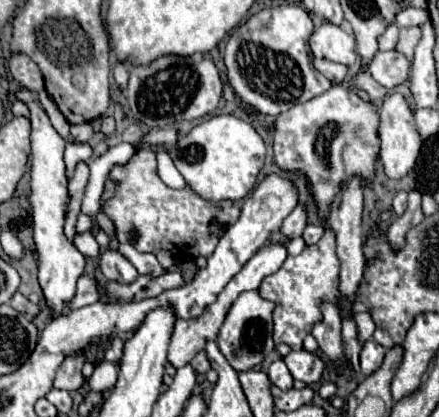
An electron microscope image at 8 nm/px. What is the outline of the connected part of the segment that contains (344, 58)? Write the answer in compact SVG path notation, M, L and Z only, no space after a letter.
M322 23L310 37L310 49L314 57L322 57L334 63L352 65L356 61L356 41L344 33L338 25Z

